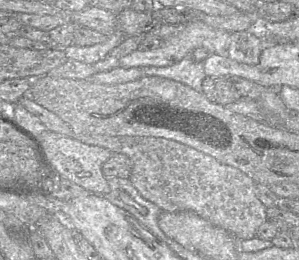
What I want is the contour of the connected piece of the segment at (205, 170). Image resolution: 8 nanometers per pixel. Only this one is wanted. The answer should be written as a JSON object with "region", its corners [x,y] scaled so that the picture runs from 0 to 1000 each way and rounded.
{"region":[[[80,369],[60,396],[120,446],[164,504],[344,565],[378,592],[421,596],[441,631],[435,696],[445,715],[485,765],[548,812],[639,812],[766,892],[796,927],[856,912],[863,877],[893,850],[893,796],[856,750],[856,700],[786,642],[742,631],[699,596],[555,531],[254,515],[231,477],[104,377]]]}

